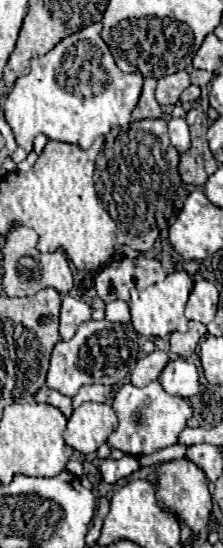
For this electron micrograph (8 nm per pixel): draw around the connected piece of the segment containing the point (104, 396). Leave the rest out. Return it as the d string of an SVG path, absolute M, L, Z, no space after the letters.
M88 385L78 391L78 395L72 399L74 407L82 405L82 401L98 401L98 403L110 403L112 401L112 387L106 385Z

